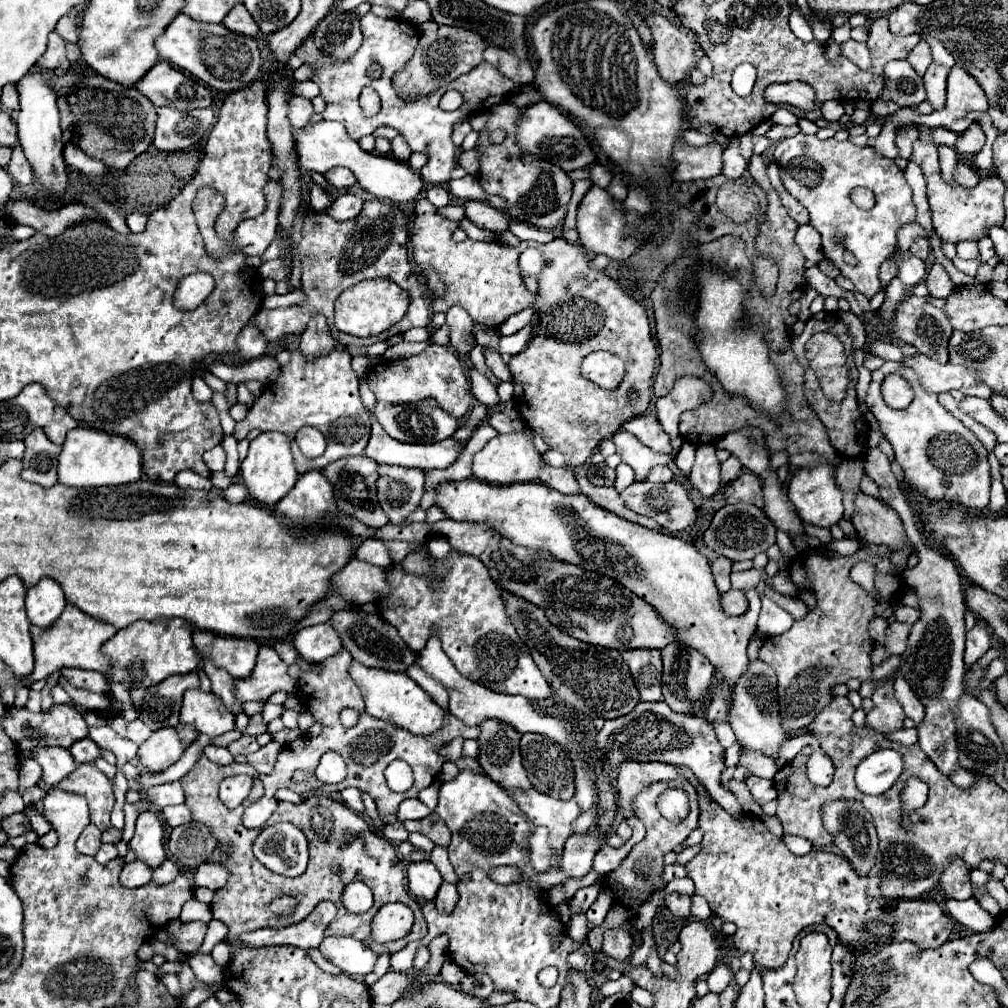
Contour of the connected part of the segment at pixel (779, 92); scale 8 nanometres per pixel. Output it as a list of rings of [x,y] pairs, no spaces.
[[[775,83],[765,89],[765,97],[771,103],[789,103],[799,109],[813,109],[813,89],[803,83]]]

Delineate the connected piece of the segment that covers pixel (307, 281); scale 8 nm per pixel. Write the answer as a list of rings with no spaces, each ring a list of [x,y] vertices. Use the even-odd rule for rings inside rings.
[[[367,201],[365,207],[363,207],[363,213],[355,219],[355,221],[347,221],[347,223],[337,223],[333,217],[329,217],[327,213],[323,211],[313,211],[313,213],[307,213],[305,219],[303,219],[303,227],[301,227],[301,243],[299,243],[299,255],[303,257],[301,259],[301,283],[303,283],[303,293],[305,293],[305,299],[301,305],[293,305],[293,307],[285,307],[285,309],[259,309],[259,313],[253,317],[255,325],[259,325],[259,331],[263,333],[263,337],[267,341],[279,341],[283,335],[301,335],[305,331],[305,325],[307,325],[307,319],[313,315],[313,313],[323,313],[333,329],[333,337],[343,343],[343,345],[371,345],[375,341],[385,341],[387,337],[391,335],[403,335],[407,329],[411,327],[429,327],[431,323],[431,313],[429,313],[429,303],[423,299],[421,295],[421,283],[419,283],[419,275],[413,271],[411,263],[409,263],[409,257],[407,257],[407,225],[405,225],[405,217],[403,213],[393,207],[393,205],[385,205],[381,201]],[[367,277],[389,277],[393,279],[395,283],[399,283],[399,287],[403,287],[405,291],[409,291],[411,295],[411,305],[409,305],[409,311],[407,315],[397,323],[393,325],[391,329],[383,331],[381,335],[377,337],[369,337],[369,339],[357,339],[357,337],[345,337],[343,333],[337,333],[335,327],[333,327],[333,303],[335,299],[341,295],[341,291],[345,291],[347,287],[367,279]]]

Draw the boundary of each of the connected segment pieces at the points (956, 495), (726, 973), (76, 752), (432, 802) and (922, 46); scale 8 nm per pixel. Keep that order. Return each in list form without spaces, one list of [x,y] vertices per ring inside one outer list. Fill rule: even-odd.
[[[885,361],[881,369],[873,371],[865,403],[877,417],[881,433],[893,445],[895,461],[903,467],[905,481],[915,491],[931,501],[947,501],[973,511],[983,511],[987,507],[991,487],[987,449],[959,419],[955,419],[939,405],[935,393],[927,393],[925,389],[921,389],[919,379],[915,377],[915,373],[911,373],[911,369],[903,367],[901,363]],[[891,373],[901,375],[915,391],[915,399],[905,411],[895,411],[883,401],[881,383]]]
[[[719,963],[711,973],[709,973],[709,991],[713,991],[713,993],[721,993],[727,985],[729,985],[729,981],[733,979],[733,973],[731,973],[731,969],[729,969],[729,965],[725,965],[725,963]]]
[[[85,739],[71,747],[71,755],[77,763],[95,763],[101,757],[101,749],[91,739]]]
[[[435,781],[429,787],[425,787],[425,791],[419,793],[419,801],[423,801],[429,809],[433,809],[437,805],[437,791],[439,791],[439,787],[441,787],[441,781]]]
[[[921,39],[921,41],[915,45],[915,49],[909,53],[907,61],[913,65],[913,69],[915,69],[919,75],[925,75],[927,67],[929,67],[929,65],[931,65],[931,61],[933,61],[933,59],[931,59],[929,43]]]

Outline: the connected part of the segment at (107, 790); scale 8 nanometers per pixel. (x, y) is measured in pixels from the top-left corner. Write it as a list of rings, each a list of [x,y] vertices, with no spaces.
[[[77,765],[77,769],[71,773],[71,777],[67,777],[57,787],[69,789],[73,793],[87,797],[91,823],[99,831],[105,831],[111,827],[109,815],[111,815],[113,803],[115,803],[113,785],[95,765]]]

